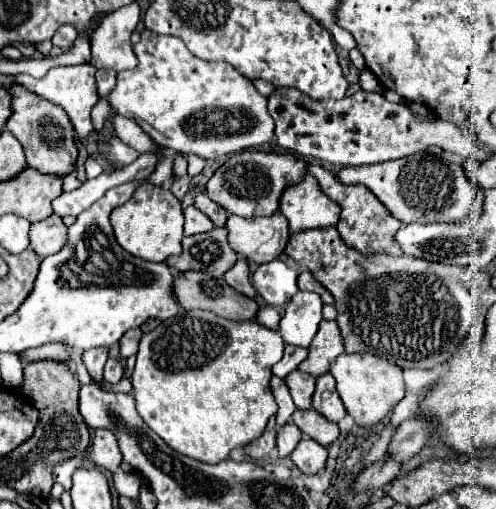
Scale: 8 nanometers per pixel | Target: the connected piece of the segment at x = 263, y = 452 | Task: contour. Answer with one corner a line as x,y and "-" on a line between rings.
271,417
269,423
267,423
267,427
265,427
265,431
263,431
263,435
259,439
255,439
253,443
249,443
245,447
245,453
253,461
267,459
275,451
275,433
277,433
277,425
275,425
275,417

